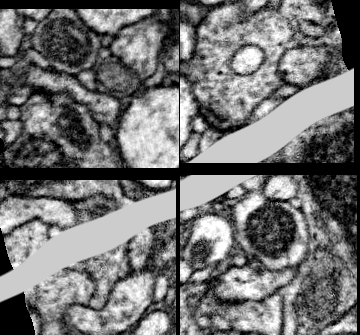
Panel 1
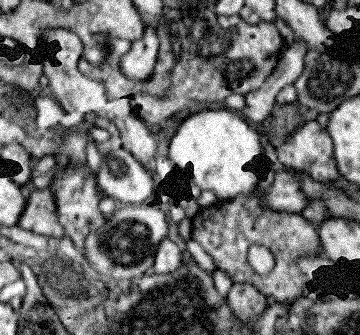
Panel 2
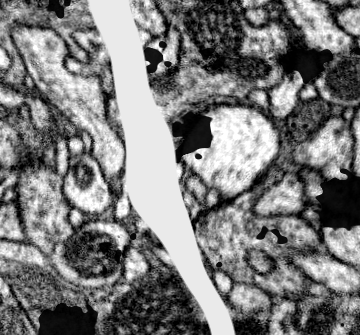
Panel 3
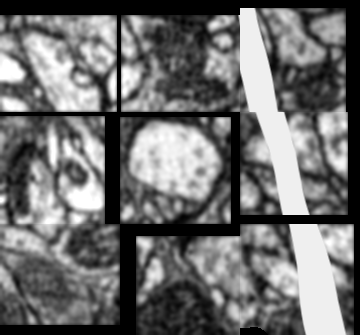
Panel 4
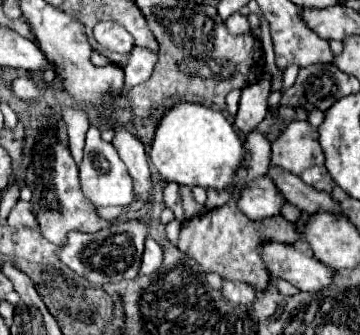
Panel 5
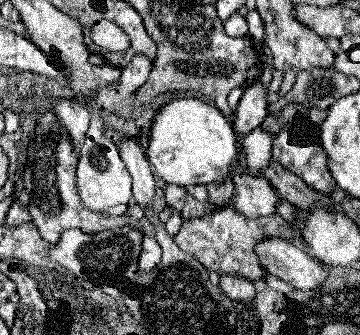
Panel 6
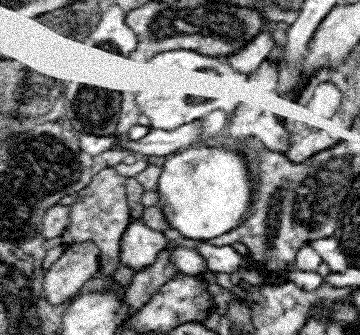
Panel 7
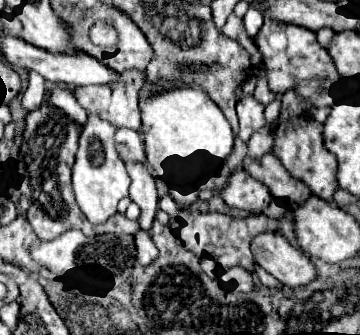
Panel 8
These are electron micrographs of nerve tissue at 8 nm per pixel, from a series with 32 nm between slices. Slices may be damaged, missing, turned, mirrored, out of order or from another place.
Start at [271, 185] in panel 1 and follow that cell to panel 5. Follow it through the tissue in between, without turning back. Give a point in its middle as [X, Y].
[152, 259]

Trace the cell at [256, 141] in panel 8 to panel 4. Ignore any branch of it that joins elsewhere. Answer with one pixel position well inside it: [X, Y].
[226, 255]

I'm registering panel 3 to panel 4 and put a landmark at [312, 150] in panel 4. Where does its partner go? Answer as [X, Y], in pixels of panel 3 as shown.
[342, 156]

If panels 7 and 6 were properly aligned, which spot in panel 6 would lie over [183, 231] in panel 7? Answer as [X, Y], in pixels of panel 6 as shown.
[227, 154]

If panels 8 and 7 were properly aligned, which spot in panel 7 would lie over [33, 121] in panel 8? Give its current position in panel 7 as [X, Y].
[249, 11]

